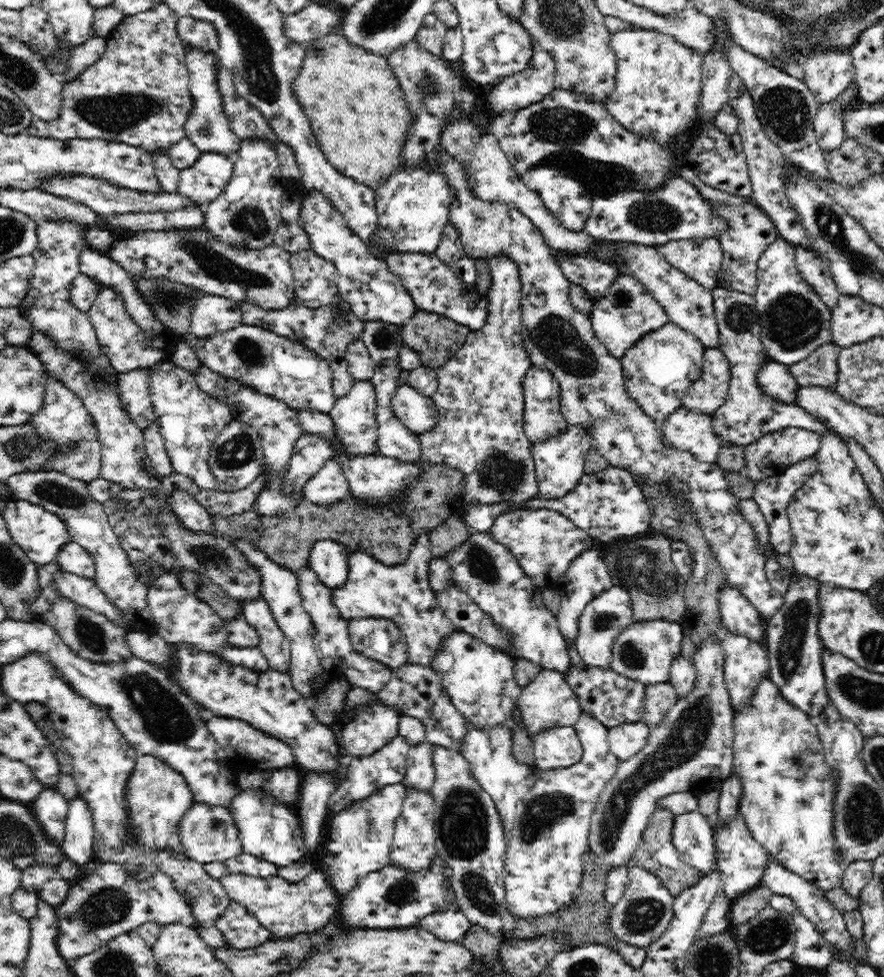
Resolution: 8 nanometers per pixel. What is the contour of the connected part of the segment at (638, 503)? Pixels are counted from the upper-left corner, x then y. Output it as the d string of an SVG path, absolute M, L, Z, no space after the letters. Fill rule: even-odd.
M609 466L600 472L584 473L578 481L579 485L565 498L546 500L536 495L529 500L528 505L533 510L547 509L560 512L578 528L584 529L598 545L643 535L650 528L653 513L632 477L633 475L624 469Z

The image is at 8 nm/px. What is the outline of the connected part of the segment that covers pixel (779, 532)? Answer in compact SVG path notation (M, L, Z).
M810 457L799 460L791 467L785 468L784 472L772 475L758 481L754 488L753 499L757 502L760 512L769 524L769 544L773 545L778 554L788 554L793 543L793 536L788 519L788 508L794 493L814 474L815 460Z

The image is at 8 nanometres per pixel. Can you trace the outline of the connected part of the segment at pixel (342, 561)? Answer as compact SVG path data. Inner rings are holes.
M318 540L313 544L308 565L331 589L340 588L348 578L350 549L336 540Z

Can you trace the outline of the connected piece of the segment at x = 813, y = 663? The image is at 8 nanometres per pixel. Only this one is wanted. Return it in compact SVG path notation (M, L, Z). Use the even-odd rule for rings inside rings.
M794 574L783 595L780 610L766 622L764 645L769 660L769 679L781 689L785 700L802 710L807 717L817 719L822 709L830 704L825 689L824 671L821 665L821 652L828 651L819 638L819 606L817 596L822 582L809 576Z

